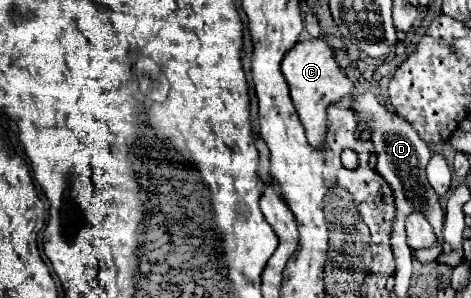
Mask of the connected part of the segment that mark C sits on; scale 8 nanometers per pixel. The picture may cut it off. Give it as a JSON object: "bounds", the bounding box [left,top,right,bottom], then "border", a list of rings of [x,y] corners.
{"bounds":[282,38,354,150],"border":[[[324,38],[298,42],[282,60],[282,74],[290,86],[292,102],[300,114],[300,120],[306,130],[306,138],[312,148],[322,150],[326,144],[326,108],[330,104],[336,104],[340,98],[354,92],[354,82],[338,68],[334,60],[332,48],[324,42]]]}

